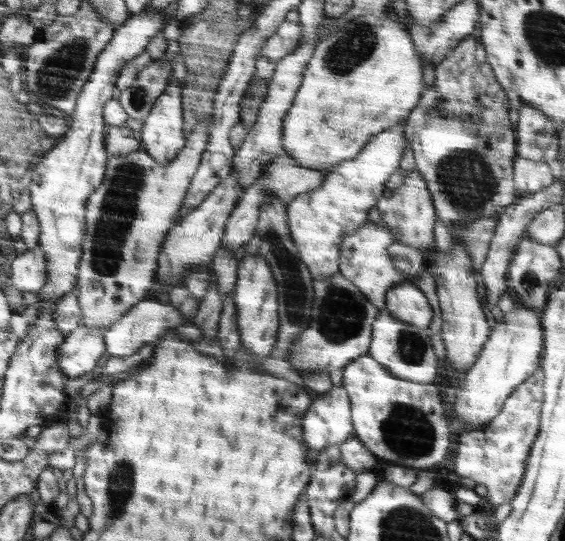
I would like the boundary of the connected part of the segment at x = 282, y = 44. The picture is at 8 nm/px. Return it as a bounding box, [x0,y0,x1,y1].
[258,20,304,64]

